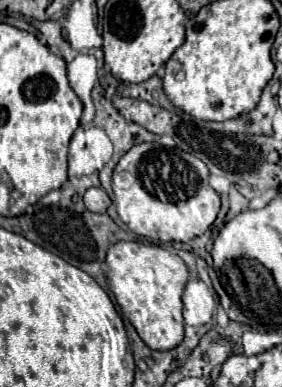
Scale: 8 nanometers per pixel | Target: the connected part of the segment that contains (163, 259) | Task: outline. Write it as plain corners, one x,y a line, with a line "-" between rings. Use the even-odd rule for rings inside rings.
118,241
106,253
108,285
120,305
122,313
138,331
140,339
158,351
172,349
184,339
182,319
182,291
188,281
184,261
160,245
148,241

